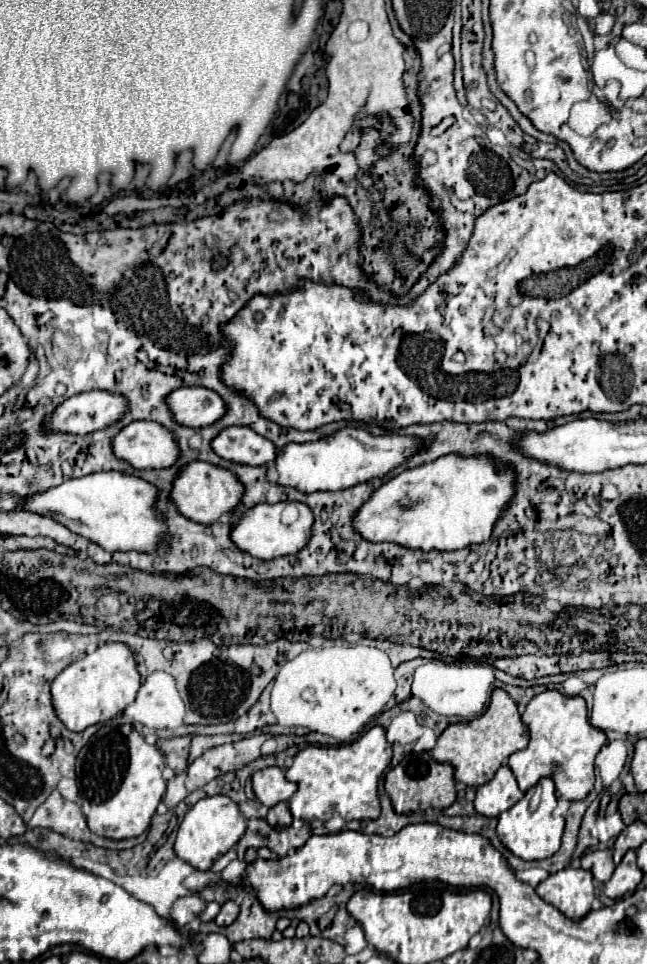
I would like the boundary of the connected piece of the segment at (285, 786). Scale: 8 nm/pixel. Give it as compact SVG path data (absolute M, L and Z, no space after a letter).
M276 766L262 768L262 770L254 772L252 788L254 788L256 798L268 808L278 802L288 800L296 792L296 784L288 782L284 778L284 770L276 768Z

